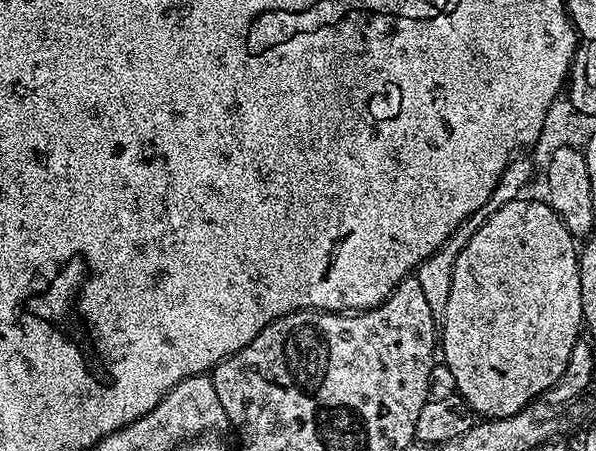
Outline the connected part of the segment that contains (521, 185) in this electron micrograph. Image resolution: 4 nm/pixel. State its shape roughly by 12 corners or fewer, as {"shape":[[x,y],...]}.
{"shape":[[511,159],[492,197],[418,266],[428,309],[440,317],[452,293],[452,269],[472,233],[525,192],[528,160]]}

